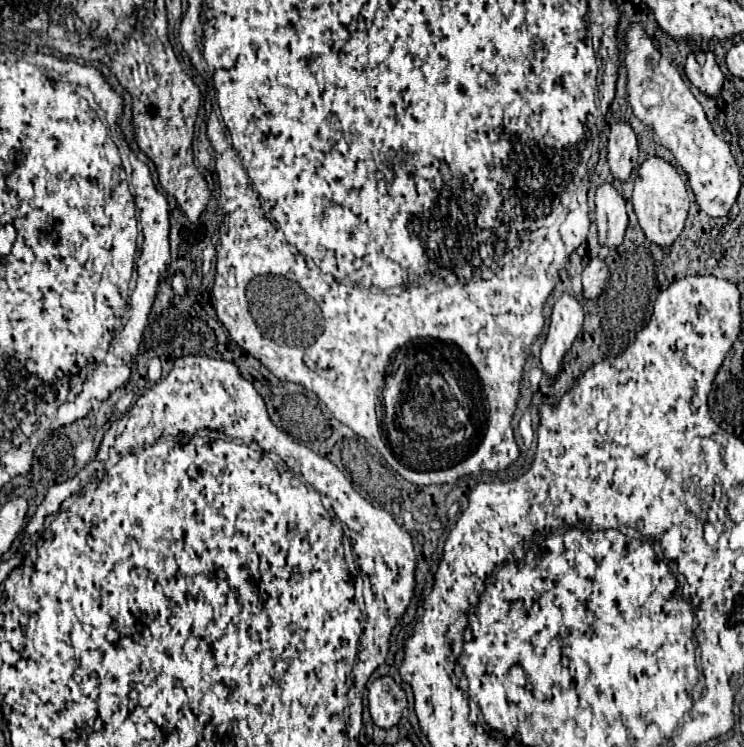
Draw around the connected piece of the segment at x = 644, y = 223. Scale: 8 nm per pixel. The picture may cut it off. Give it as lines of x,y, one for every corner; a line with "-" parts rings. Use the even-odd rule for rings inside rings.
652,155
638,169
638,177
636,177
636,183
634,183
634,195
632,195
632,205
634,205
634,213
638,217
638,223
644,231
646,241
666,249
678,239
678,235
684,229
690,199
688,199
688,193
686,193
686,183
680,179
678,171
670,163
666,163
664,159

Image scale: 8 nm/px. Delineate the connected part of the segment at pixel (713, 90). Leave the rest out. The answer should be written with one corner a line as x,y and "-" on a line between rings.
702,53
702,57
688,55
684,71
690,79
690,83
704,95
708,97
718,97
722,91
722,83
724,83
724,75
714,59
714,53

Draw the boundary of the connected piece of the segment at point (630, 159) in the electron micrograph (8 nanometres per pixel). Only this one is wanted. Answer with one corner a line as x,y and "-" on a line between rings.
614,123
608,135
608,167
614,179
626,181
638,161
638,143
628,123

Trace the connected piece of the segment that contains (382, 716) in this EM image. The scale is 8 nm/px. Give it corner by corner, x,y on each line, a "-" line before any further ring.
378,677
368,689
370,715
382,729
394,727
406,709
406,693
392,677

